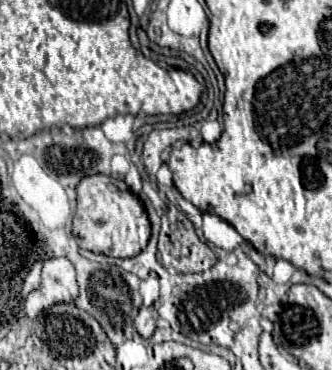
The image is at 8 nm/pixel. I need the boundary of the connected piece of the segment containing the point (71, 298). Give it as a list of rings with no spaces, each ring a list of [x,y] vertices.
[[[49,258],[43,262],[41,286],[31,292],[23,304],[23,312],[29,318],[37,318],[59,302],[75,302],[79,288],[75,282],[75,268],[67,258]]]

